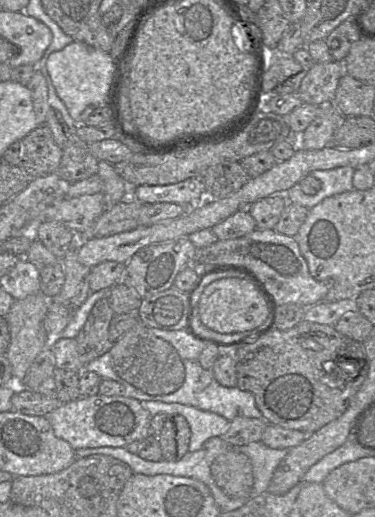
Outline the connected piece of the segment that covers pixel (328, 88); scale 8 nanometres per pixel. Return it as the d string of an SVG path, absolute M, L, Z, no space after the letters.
M335 60L315 63L297 91L302 102L317 106L331 105L343 72L342 63Z

